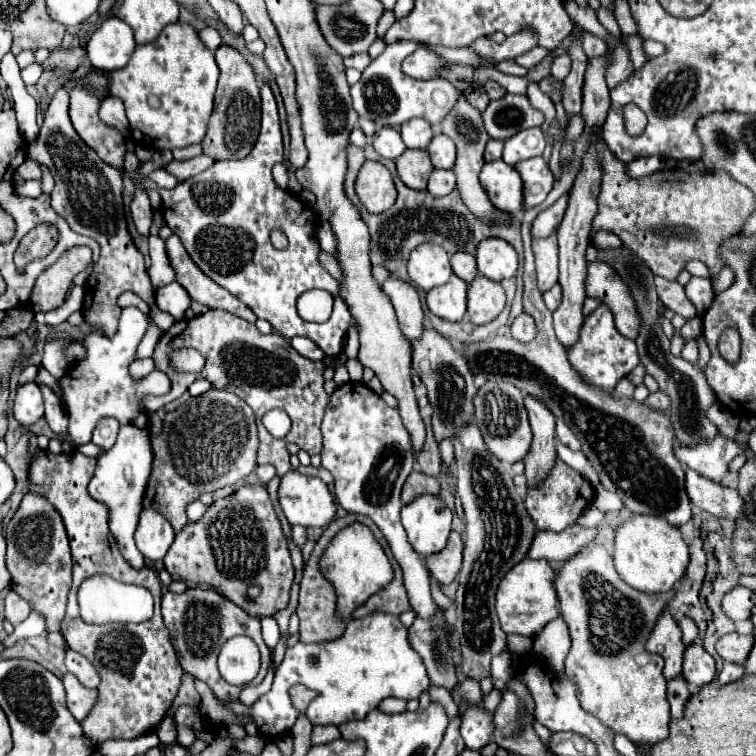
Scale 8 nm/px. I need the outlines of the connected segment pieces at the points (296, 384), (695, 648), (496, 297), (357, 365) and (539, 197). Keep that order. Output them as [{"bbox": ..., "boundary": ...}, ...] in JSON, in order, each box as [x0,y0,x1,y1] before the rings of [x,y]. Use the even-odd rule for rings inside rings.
[{"bbox":[143,310,327,464],"boundary":[[[209,310],[191,320],[175,322],[157,342],[153,352],[155,370],[164,372],[171,381],[171,389],[165,396],[145,396],[143,406],[149,412],[157,412],[182,396],[197,378],[205,378],[217,390],[231,390],[243,396],[243,400],[253,408],[257,418],[259,448],[258,464],[285,462],[287,442],[299,444],[308,454],[320,454],[322,450],[321,418],[327,406],[327,392],[323,390],[323,362],[313,362],[299,356],[287,338],[281,334],[261,334],[255,324],[237,318],[225,310]],[[193,346],[205,358],[205,370],[201,374],[173,374],[167,364],[167,352],[171,348]],[[271,408],[283,408],[291,416],[291,432],[285,438],[273,438],[261,424],[261,416]]]},{"bbox":[683,642,715,686],"boundary":[[[699,642],[687,646],[683,652],[683,678],[697,686],[711,684],[715,678],[715,660]]]},{"bbox":[467,274,505,324],"boundary":[[[483,274],[467,288],[467,316],[473,324],[487,324],[501,314],[505,306],[505,290],[501,284],[491,282]]]},{"bbox":[346,359,363,382],"boundary":[[[348,359],[346,361],[346,367],[350,376],[351,382],[363,381],[363,366],[358,359]]]},{"bbox":[515,158,553,210],"boundary":[[[531,158],[515,166],[523,180],[523,208],[529,210],[541,204],[553,188],[553,172],[543,158]]]}]

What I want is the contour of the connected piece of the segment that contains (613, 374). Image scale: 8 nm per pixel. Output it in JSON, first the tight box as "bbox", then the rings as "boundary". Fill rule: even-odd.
{"bbox":[567,304,639,394],"boundary":[[[603,304],[593,314],[585,316],[583,326],[579,330],[579,340],[567,348],[567,358],[569,358],[569,364],[573,366],[573,370],[587,384],[593,384],[595,388],[599,388],[607,394],[613,392],[617,382],[621,378],[625,378],[639,364],[639,354],[637,354],[635,342],[619,334],[619,330],[615,328],[613,312],[609,310],[609,306],[603,306]]]}

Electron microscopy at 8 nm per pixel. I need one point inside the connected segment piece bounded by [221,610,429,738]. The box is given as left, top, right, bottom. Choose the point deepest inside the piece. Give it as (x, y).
(373, 660)

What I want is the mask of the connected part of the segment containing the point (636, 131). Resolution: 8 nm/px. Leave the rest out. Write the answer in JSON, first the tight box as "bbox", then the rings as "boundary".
{"bbox":[623,104,647,136],"boundary":[[[634,104],[626,105],[623,114],[627,133],[631,136],[641,135],[647,125],[645,114]]]}

